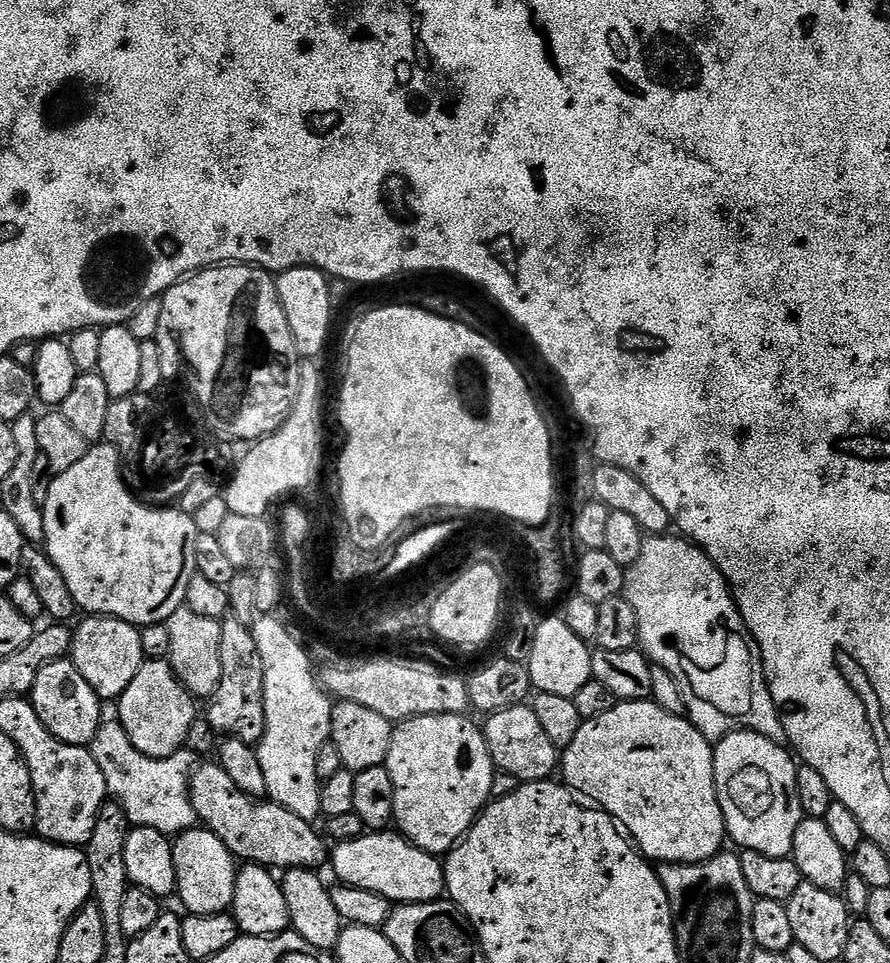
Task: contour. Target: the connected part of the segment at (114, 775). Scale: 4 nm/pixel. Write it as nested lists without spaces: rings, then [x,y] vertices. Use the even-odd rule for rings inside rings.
[[[105,701],[100,707],[100,724],[98,734],[88,746],[89,752],[94,754],[94,760],[102,769],[106,777],[109,795],[120,805],[127,817],[129,825],[137,828],[149,828],[158,830],[158,834],[169,838],[175,838],[180,833],[197,827],[196,811],[190,802],[190,782],[192,773],[198,767],[198,758],[190,749],[182,747],[170,758],[150,758],[133,746],[129,736],[120,722],[120,709],[115,701]]]

